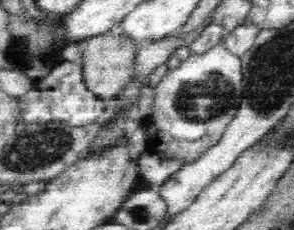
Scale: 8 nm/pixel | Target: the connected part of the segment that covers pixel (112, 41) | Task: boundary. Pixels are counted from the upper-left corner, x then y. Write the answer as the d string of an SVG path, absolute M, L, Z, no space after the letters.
M109 32L87 39L81 49L81 83L93 96L107 102L125 88L130 78L136 51L129 48L127 39L111 35Z

